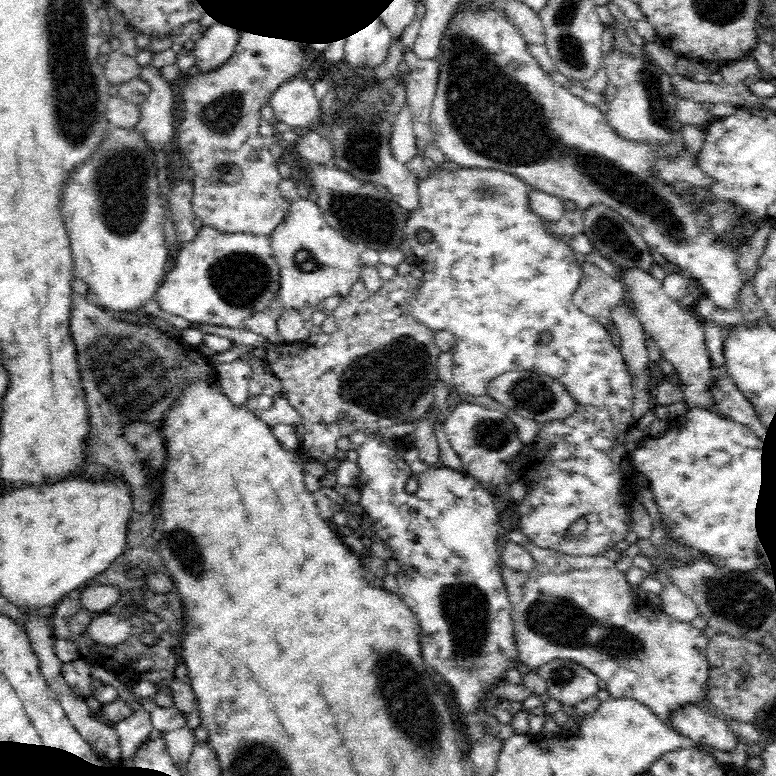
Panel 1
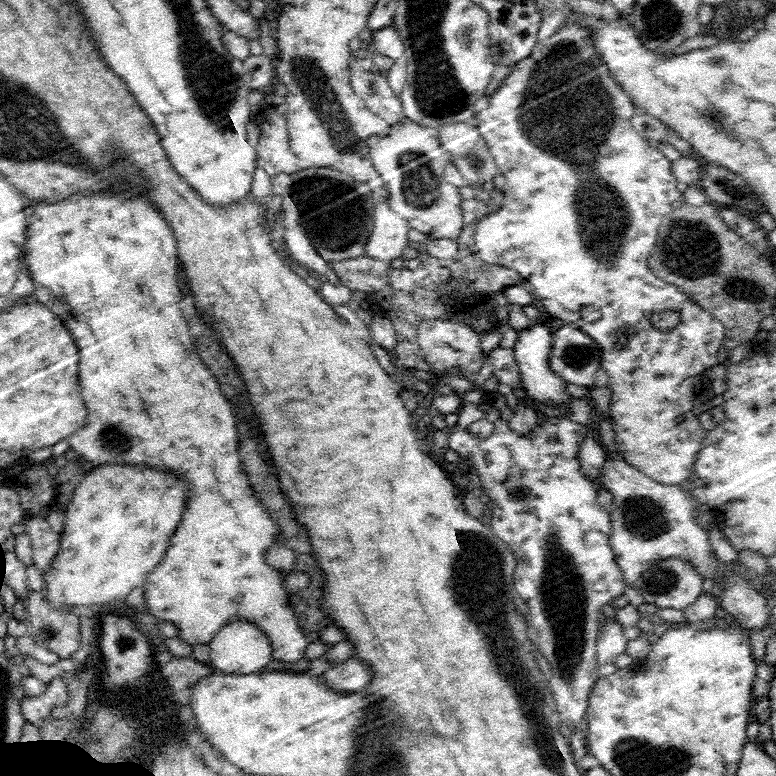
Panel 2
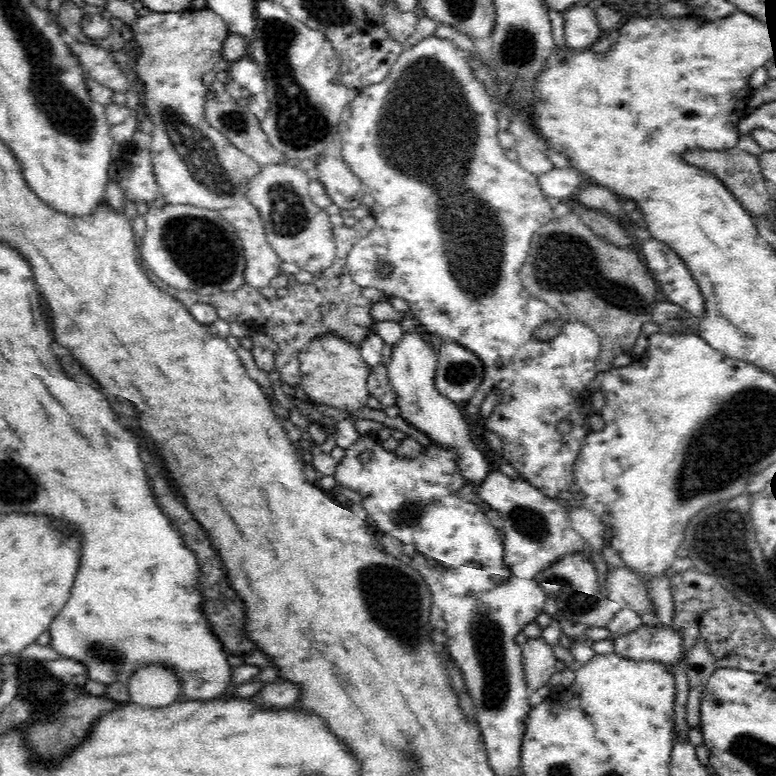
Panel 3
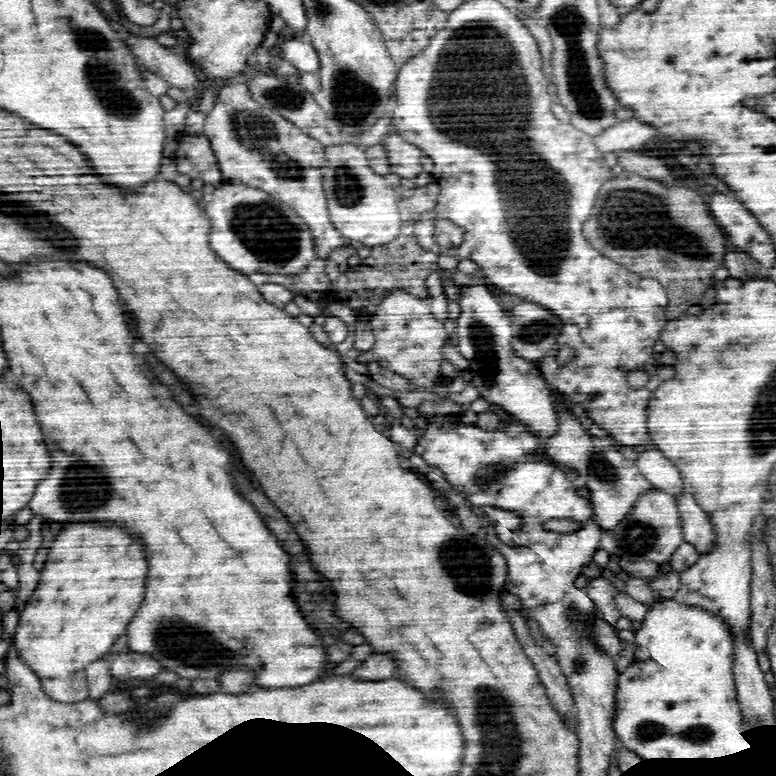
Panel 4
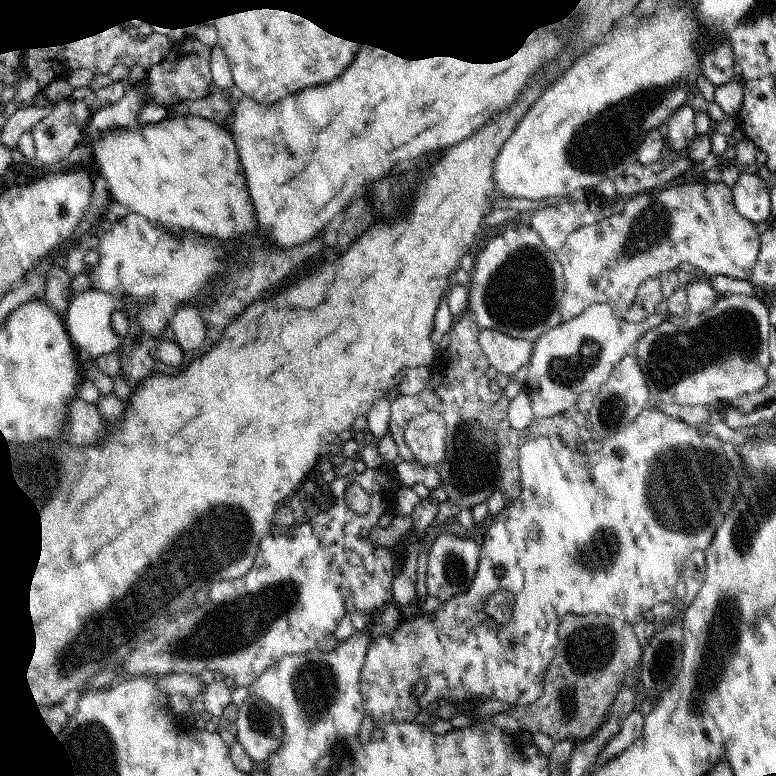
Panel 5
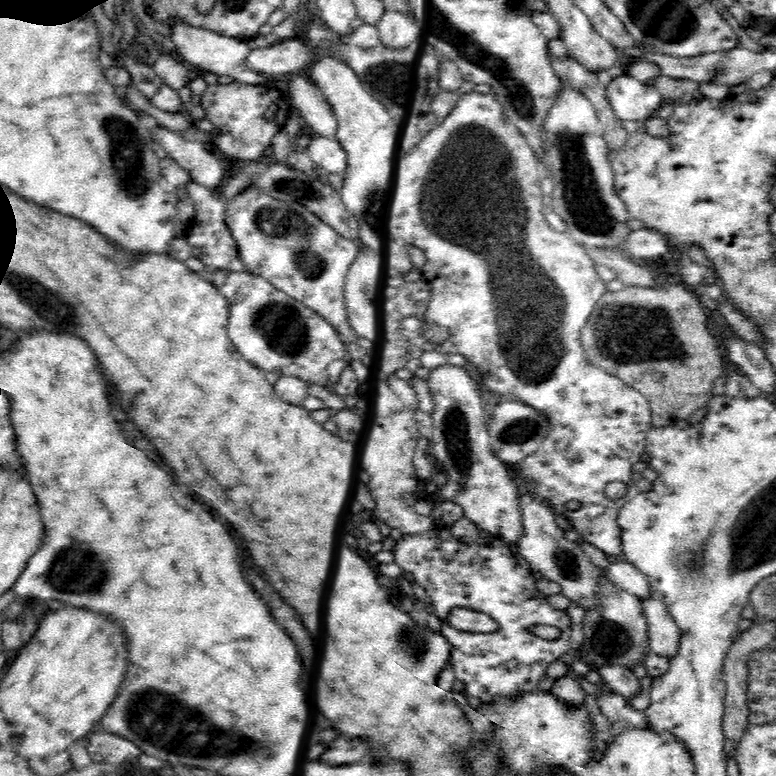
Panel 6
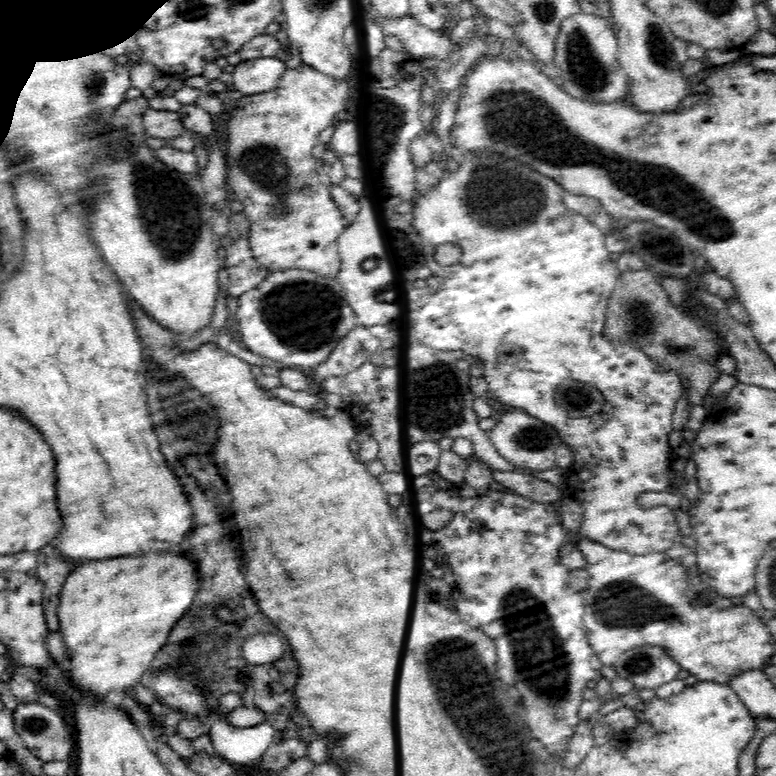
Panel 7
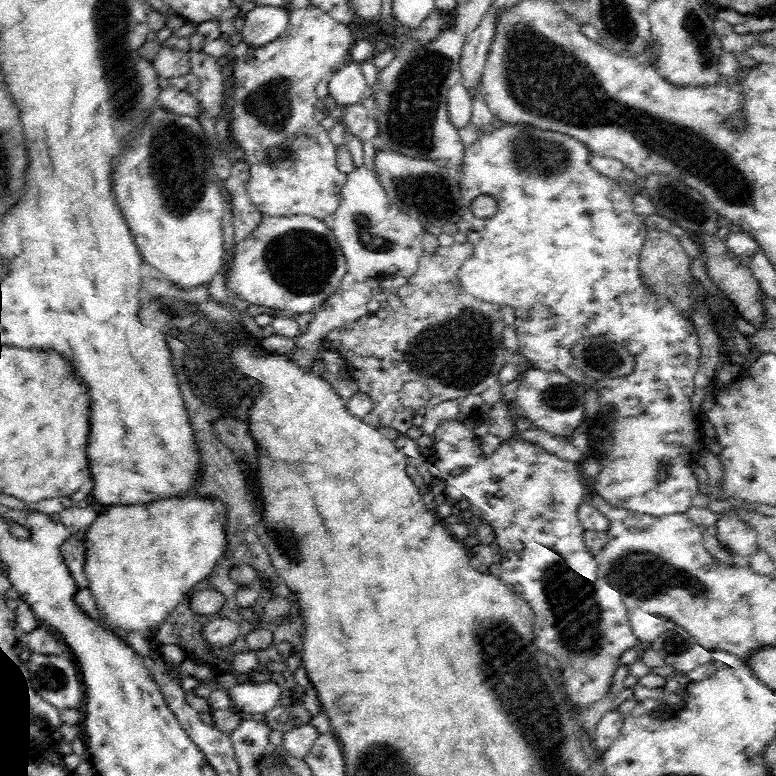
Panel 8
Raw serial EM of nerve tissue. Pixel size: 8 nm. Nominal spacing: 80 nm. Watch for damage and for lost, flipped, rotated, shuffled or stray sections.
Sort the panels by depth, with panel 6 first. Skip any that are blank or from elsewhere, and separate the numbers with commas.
6, 4, 3, 2, 5, 7, 8, 1

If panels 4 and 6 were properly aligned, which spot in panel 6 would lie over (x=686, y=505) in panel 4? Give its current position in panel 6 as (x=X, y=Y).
(x=659, y=619)

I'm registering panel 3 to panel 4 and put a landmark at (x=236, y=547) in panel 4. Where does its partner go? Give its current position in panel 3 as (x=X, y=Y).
(x=161, y=559)

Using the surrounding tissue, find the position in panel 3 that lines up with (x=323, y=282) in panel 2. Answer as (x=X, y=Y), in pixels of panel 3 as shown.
(x=186, y=299)

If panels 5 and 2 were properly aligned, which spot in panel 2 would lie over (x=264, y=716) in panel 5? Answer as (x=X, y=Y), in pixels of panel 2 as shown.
(x=658, y=583)

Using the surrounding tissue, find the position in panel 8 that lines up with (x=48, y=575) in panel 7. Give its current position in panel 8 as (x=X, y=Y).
(x=72, y=526)

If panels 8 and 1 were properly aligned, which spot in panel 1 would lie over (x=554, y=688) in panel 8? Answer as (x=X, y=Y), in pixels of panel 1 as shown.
(x=440, y=705)

